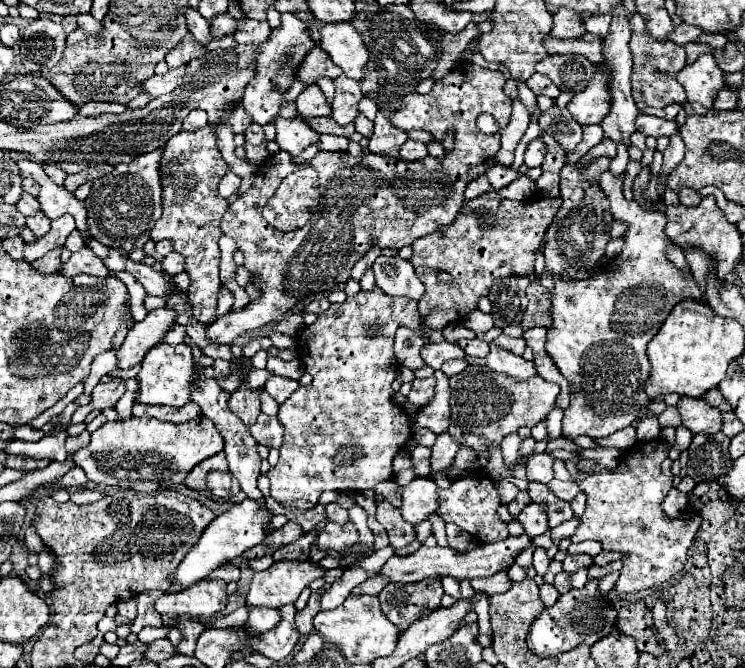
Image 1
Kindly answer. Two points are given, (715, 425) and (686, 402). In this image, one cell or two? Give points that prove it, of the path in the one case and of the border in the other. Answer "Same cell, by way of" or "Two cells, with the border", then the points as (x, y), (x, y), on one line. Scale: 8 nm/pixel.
Same cell, by way of (701, 416)

